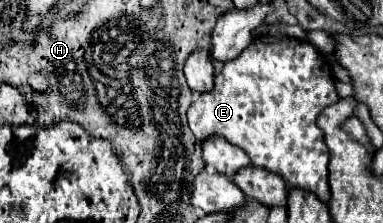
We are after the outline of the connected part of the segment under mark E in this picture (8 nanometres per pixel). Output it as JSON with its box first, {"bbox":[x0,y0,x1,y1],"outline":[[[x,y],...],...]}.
{"bbox":[186,36,338,202],"outline":[[[258,36],[244,48],[234,60],[224,62],[220,74],[216,74],[214,88],[210,92],[202,92],[194,96],[186,118],[188,126],[198,140],[204,140],[208,134],[224,136],[228,142],[240,146],[254,166],[262,166],[286,182],[312,190],[322,202],[330,200],[328,190],[328,160],[330,152],[324,144],[322,130],[316,126],[318,114],[338,102],[338,94],[334,90],[334,78],[328,62],[318,54],[318,50],[298,38],[268,38]]]}

